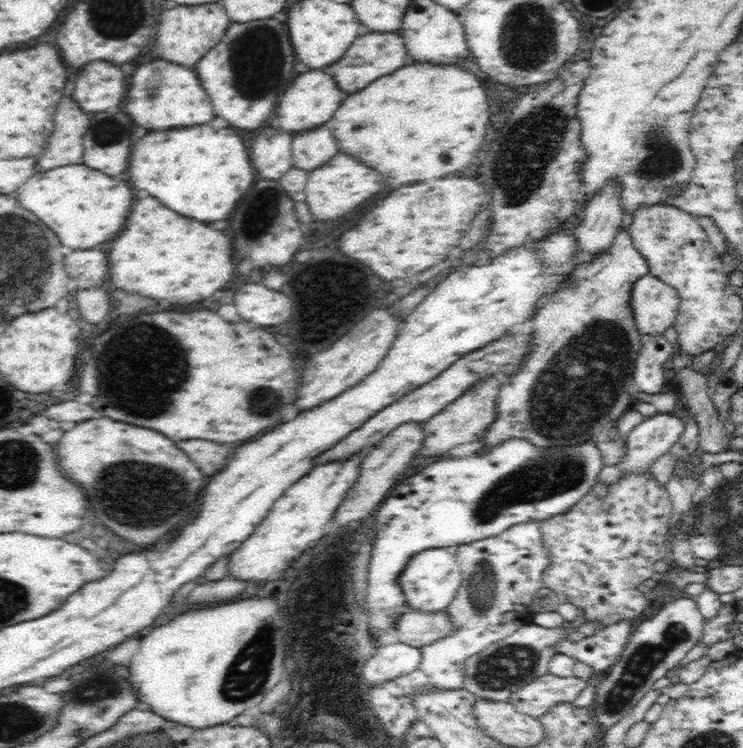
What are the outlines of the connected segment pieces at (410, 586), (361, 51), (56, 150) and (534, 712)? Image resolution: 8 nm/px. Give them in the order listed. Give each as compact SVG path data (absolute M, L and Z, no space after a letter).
M432 548L426 552L416 554L402 570L398 578L400 590L404 593L406 606L410 610L433 613L444 611L459 591L462 572L456 554L450 554L448 548Z
M370 32L370 34L364 34L364 36L356 38L352 48L348 48L348 52L342 56L342 60L332 64L328 72L332 72L332 76L334 76L340 90L356 92L356 90L366 88L376 78L392 74L394 70L402 68L406 64L404 58L408 58L408 64L414 62L414 59L408 56L408 50L406 50L404 40L402 40L400 34L394 34L394 32Z
M62 98L54 116L54 132L52 132L52 140L48 140L44 152L38 156L38 164L36 170L52 170L58 166L66 166L66 164L82 164L82 138L86 134L86 126L90 122L88 114L72 100L72 98Z
M549 673L510 695L509 702L521 714L540 718L555 704L573 701L586 687L587 682L580 678L561 678Z

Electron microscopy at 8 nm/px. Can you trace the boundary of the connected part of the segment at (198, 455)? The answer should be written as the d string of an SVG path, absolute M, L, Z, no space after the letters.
M186 440L176 442L176 446L182 448L206 474L220 472L224 468L224 460L228 460L230 454L230 444L216 444L210 440Z

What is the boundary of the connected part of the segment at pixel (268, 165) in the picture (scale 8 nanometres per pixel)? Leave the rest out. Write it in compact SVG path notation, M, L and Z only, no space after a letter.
M264 128L250 144L250 156L262 180L276 180L293 167L292 133Z

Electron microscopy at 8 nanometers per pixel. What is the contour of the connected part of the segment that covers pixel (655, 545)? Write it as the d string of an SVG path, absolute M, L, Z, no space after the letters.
M646 470L644 474L628 474L624 478L620 478L618 482L614 482L608 487L606 496L603 498L587 493L574 506L566 512L550 517L540 524L540 533L542 533L542 544L546 545L548 555L550 555L550 564L543 572L542 584L546 588L551 588L556 594L563 593L566 595L566 602L574 603L578 608L584 610L586 621L599 621L603 626L618 622L628 621L629 623L637 623L642 617L642 612L649 608L650 596L638 591L636 588L644 580L648 580L654 574L654 562L658 560L670 558L670 546L667 544L668 519L672 514L672 505L669 499L668 491L664 486L660 486L657 480Z

